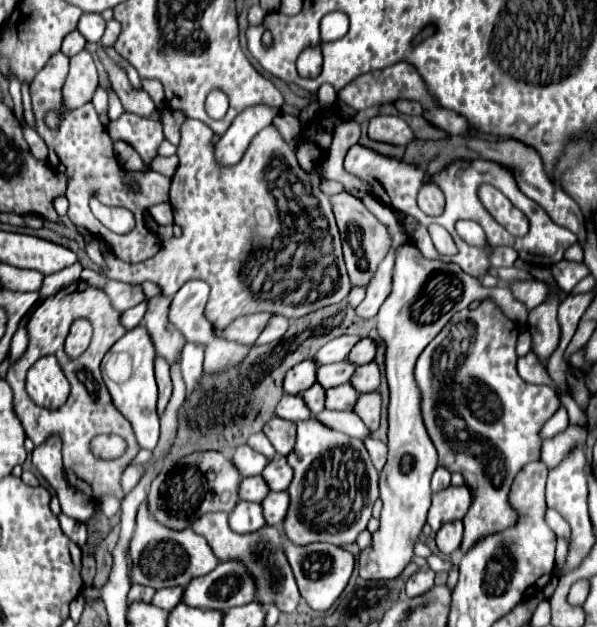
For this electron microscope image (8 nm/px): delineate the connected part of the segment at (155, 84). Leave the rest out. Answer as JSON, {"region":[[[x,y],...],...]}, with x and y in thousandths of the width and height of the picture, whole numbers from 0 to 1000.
{"region":[[[238,128],[238,140],[251,150],[251,156],[258,156],[261,163],[275,163],[275,140],[265,128]]]}

